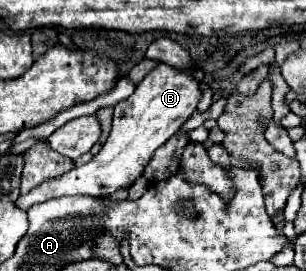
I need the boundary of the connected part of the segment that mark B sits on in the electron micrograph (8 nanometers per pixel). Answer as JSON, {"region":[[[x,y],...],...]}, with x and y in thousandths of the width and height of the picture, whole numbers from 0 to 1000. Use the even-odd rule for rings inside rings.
{"region":[[[520,232],[441,328],[441,343],[376,387],[369,469],[356,513],[291,601],[239,616],[219,646],[193,661],[154,661],[127,690],[101,697],[88,720],[56,734],[56,764],[88,779],[114,749],[160,742],[206,720],[369,720],[395,690],[422,690],[474,624],[507,550],[526,542],[559,498],[572,498],[592,461],[637,417],[657,373],[657,299],[611,262],[572,262],[546,232]]]}

